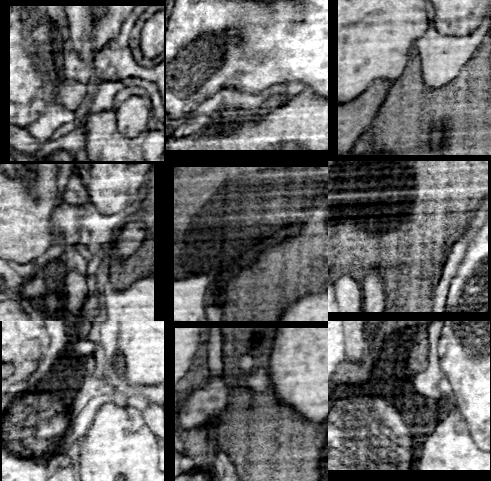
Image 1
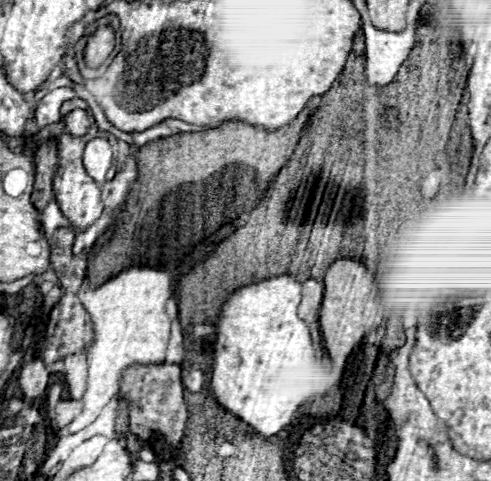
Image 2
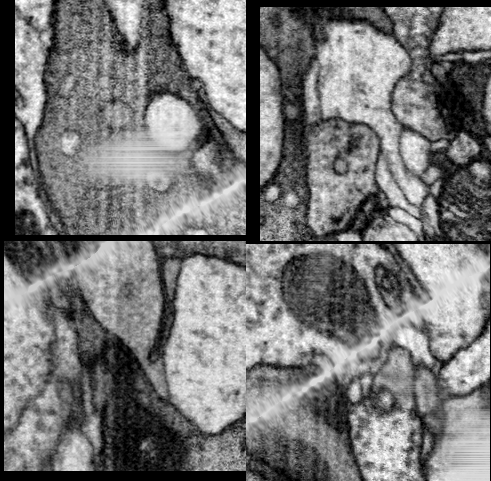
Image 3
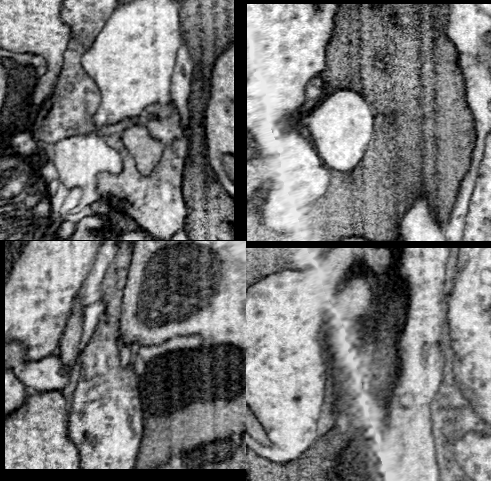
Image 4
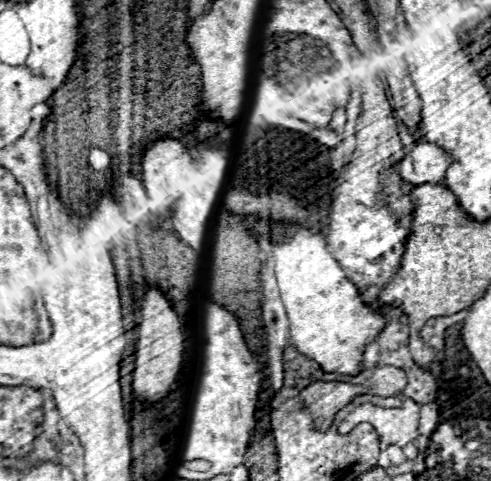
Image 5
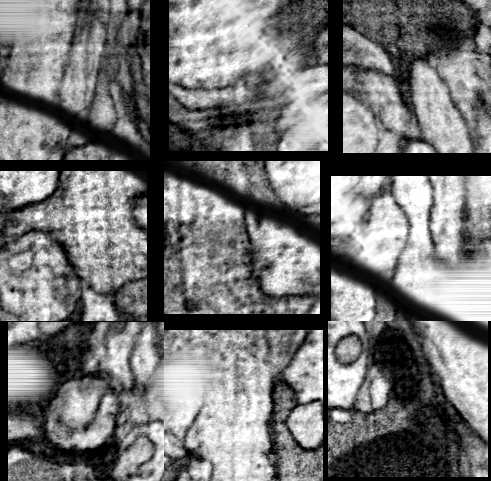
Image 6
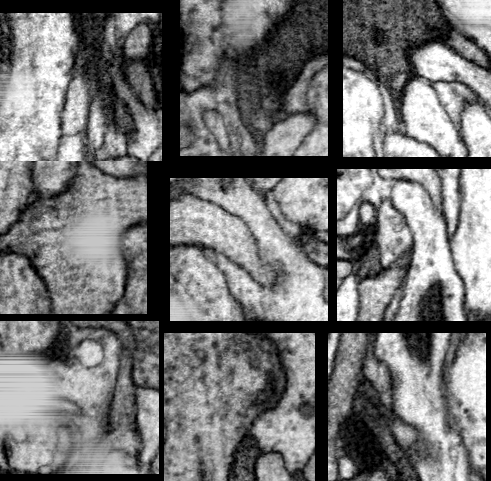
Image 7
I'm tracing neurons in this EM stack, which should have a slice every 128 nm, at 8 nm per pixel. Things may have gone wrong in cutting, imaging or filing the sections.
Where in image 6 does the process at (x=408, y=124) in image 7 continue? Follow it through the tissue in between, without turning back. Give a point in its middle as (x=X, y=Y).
(x=444, y=127)

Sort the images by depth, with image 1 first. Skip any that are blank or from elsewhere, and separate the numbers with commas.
1, 2, 3, 4, 5, 6, 7

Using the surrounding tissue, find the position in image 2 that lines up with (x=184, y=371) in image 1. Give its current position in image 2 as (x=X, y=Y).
(x=139, y=378)

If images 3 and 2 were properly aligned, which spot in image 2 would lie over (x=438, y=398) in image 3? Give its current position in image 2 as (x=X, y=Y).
(x=43, y=149)

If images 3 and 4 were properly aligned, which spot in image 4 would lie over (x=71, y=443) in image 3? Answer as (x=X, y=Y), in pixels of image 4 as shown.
(x=413, y=448)

